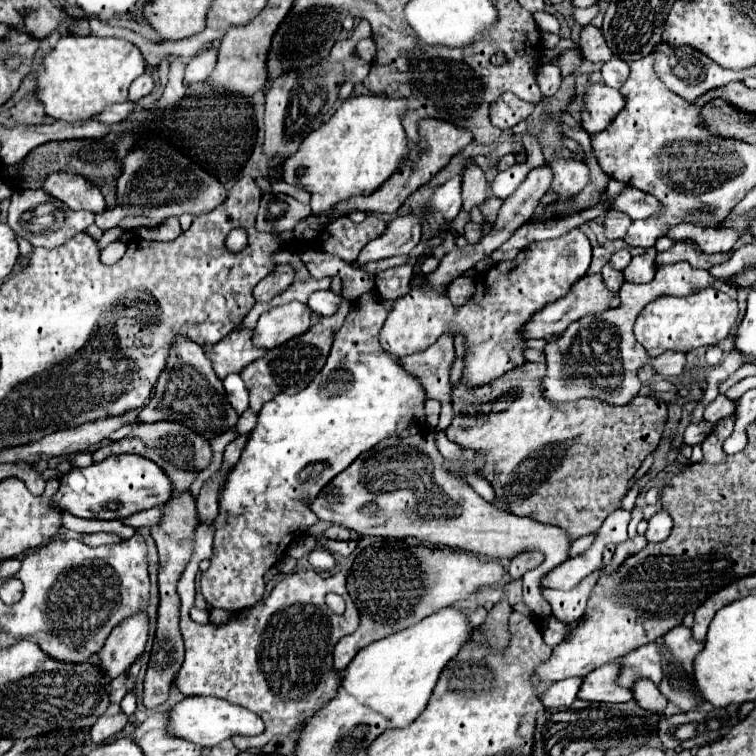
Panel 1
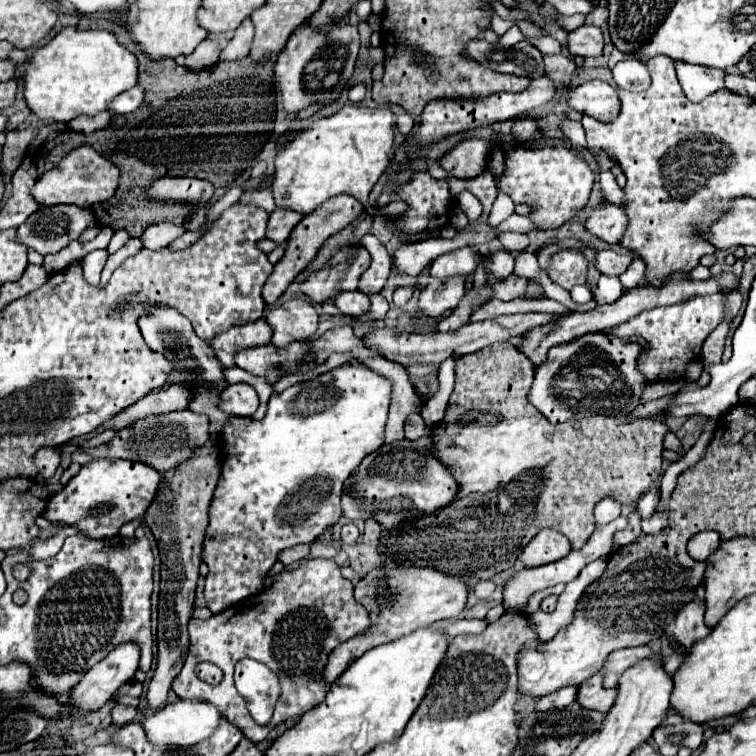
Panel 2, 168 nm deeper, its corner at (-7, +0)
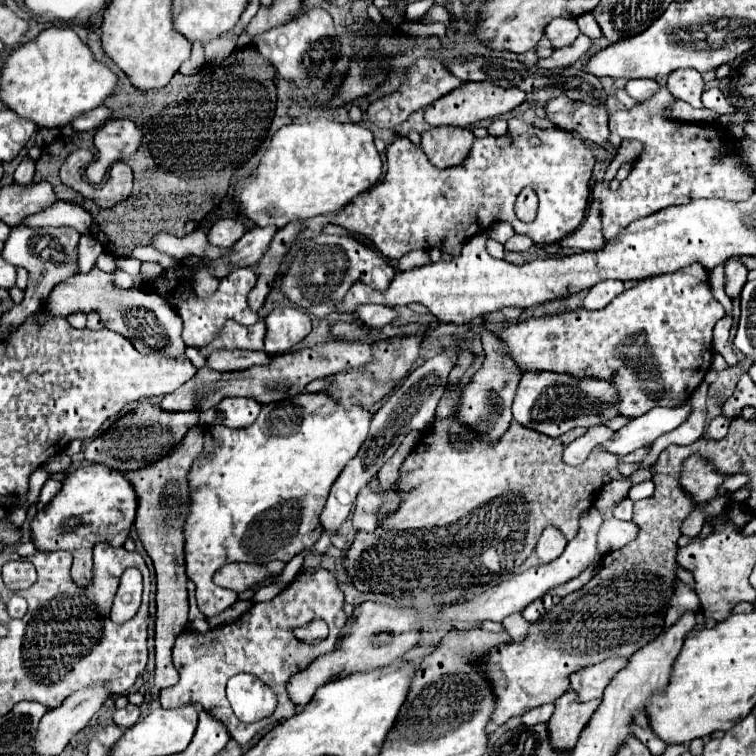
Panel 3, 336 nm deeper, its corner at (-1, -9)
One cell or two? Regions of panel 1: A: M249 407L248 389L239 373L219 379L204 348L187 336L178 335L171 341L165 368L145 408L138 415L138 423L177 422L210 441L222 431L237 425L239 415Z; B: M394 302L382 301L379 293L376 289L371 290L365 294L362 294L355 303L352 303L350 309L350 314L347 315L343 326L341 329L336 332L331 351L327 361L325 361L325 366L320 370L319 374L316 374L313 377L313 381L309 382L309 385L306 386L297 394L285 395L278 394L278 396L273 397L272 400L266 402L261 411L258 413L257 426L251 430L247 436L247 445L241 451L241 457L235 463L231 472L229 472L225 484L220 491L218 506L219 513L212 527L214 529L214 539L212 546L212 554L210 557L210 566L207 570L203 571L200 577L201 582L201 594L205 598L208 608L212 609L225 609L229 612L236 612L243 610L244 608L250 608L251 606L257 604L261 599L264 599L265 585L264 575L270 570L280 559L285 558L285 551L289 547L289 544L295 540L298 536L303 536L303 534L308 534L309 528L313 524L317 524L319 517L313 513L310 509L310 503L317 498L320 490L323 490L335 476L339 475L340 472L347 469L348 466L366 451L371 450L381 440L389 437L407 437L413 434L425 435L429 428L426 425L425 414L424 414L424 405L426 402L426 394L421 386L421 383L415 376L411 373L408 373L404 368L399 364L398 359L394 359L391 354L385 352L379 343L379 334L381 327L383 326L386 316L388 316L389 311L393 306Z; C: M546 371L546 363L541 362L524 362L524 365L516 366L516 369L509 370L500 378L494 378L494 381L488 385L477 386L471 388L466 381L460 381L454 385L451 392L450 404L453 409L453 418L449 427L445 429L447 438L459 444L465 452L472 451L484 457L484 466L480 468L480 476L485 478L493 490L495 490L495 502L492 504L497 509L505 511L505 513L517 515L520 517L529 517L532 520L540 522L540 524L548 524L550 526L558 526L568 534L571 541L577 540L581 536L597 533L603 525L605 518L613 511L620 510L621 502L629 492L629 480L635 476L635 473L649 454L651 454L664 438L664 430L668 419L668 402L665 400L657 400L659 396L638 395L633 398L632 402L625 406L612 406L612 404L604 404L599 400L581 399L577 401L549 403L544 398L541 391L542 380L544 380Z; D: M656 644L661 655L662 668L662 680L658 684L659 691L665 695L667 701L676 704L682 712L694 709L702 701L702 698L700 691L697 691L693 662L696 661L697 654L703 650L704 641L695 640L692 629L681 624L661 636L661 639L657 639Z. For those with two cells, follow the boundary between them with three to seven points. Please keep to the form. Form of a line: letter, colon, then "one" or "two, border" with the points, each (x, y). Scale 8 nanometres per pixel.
A: two, border (222, 380), (226, 400), (238, 415)
B: one
C: one
D: one

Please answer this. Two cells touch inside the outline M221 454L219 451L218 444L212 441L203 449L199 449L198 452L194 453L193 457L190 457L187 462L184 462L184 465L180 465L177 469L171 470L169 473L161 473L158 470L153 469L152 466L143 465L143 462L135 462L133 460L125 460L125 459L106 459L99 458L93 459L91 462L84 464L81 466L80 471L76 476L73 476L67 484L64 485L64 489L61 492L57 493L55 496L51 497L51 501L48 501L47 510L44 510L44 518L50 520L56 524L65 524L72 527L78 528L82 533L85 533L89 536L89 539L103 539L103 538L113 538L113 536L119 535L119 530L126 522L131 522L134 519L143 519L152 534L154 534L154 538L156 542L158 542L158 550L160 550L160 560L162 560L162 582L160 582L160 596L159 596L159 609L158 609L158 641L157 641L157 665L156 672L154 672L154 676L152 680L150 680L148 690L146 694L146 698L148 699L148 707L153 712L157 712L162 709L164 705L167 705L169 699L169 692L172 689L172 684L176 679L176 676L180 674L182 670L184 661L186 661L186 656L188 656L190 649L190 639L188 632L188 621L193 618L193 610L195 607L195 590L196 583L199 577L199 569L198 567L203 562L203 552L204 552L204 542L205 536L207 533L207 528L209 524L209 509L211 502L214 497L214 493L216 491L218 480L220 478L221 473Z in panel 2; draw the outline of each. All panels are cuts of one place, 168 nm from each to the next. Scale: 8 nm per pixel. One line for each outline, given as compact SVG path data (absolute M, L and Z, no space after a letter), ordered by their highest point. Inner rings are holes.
M212 441L199 449L184 465L169 473L163 473L163 480L156 498L146 514L145 522L160 550L162 560L162 582L158 609L158 641L156 672L150 680L146 698L153 712L167 705L169 692L176 676L180 674L190 649L188 621L193 618L195 590L199 577L198 567L203 562L204 542L209 524L209 509L221 473L221 454L218 444Z
M99 458L93 459L91 462L81 466L80 471L76 476L73 476L67 484L64 485L64 489L57 493L55 496L51 497L51 501L48 501L47 510L44 510L44 518L50 520L56 524L65 524L72 527L78 528L82 533L89 536L89 539L103 539L103 538L113 538L113 536L119 535L119 530L126 522L131 522L134 519L143 519L146 510L150 507L153 500L156 498L157 490L161 486L163 480L163 473L158 472L158 470L153 469L152 466L143 465L143 462L135 462L133 460L125 459L106 459Z

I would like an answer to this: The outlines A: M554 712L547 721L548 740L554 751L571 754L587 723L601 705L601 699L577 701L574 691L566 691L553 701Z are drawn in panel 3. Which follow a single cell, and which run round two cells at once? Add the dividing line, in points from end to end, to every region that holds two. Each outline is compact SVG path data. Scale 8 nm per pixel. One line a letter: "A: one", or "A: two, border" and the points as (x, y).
A: one

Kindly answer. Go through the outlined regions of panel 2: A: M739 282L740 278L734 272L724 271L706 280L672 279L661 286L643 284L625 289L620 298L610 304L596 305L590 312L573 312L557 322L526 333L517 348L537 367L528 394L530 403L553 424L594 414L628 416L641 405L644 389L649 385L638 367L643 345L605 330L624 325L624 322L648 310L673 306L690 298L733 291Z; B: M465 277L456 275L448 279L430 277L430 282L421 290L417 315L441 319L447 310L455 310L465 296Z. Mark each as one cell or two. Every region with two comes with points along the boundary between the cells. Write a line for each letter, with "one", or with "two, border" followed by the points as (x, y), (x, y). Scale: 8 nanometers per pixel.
A: two, border (604, 331), (590, 331), (569, 341), (554, 345), (547, 352), (545, 360), (537, 367)
B: one

